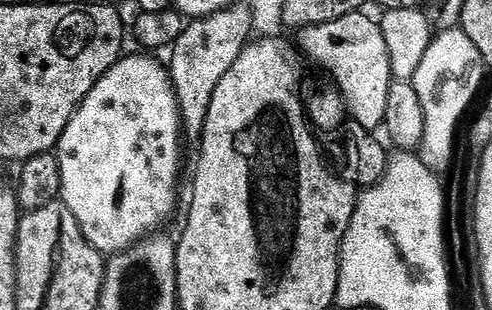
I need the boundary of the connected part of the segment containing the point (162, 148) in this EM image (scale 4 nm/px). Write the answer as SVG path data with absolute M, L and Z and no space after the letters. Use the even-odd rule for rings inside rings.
M134 55L131 59L119 58L118 62L112 65L112 69L108 69L108 73L104 73L100 81L96 81L88 97L84 97L84 101L79 105L72 121L68 121L68 129L64 129L62 140L58 142L56 148L62 178L61 202L65 203L66 208L76 217L87 241L103 253L129 251L136 243L145 240L151 233L157 232L154 230L173 213L174 206L178 203L178 170L182 167L182 131L184 132L182 112L178 110L178 95L174 92L174 80L170 78L169 70L163 64L161 67L154 60L157 58L142 55Z

